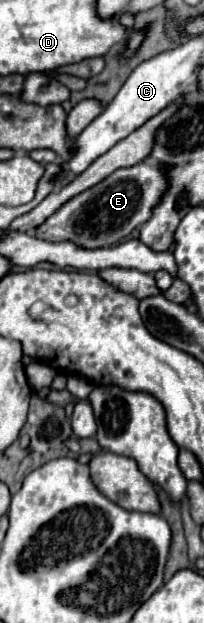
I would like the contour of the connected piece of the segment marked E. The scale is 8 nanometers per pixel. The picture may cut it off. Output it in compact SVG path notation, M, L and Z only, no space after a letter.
M144 160L136 166L118 168L96 186L62 204L36 228L36 238L48 242L66 240L88 250L118 244L128 238L136 226L148 220L148 216L152 214L152 204L156 204L156 200L160 200L160 192L164 192L164 184L168 184L168 180L160 176L160 168L156 168L156 162Z

